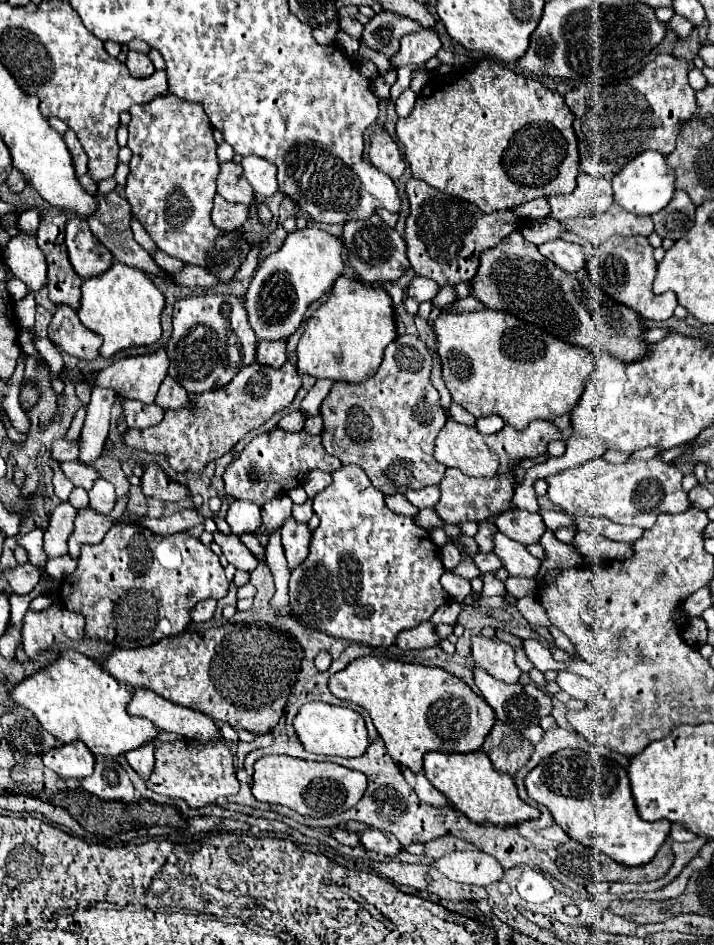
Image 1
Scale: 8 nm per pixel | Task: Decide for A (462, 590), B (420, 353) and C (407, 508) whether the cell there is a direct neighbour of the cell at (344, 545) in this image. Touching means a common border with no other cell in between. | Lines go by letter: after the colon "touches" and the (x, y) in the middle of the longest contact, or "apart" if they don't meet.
A: touches (443, 587)
B: touches (367, 476)
C: touches (393, 511)

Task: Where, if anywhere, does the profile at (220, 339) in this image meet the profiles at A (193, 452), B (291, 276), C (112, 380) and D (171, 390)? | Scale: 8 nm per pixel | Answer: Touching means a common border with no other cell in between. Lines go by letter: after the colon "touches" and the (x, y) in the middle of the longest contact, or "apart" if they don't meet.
A: touches (222, 386)
B: touches (248, 323)
C: touches (168, 360)
D: touches (179, 383)

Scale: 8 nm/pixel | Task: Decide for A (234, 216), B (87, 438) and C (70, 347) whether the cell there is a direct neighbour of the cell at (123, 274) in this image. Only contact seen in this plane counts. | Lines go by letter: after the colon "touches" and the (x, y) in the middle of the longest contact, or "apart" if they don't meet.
A: apart
B: apart
C: touches (91, 330)

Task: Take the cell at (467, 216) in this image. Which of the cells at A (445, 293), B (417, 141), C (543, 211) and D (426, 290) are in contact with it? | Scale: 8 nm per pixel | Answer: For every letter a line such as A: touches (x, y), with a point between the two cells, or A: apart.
A: touches (448, 284)
B: touches (461, 198)
C: touches (520, 216)
D: touches (430, 278)

